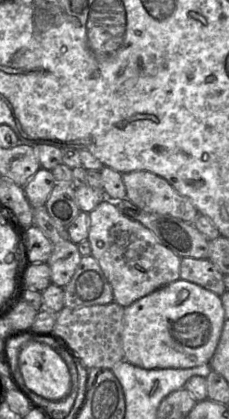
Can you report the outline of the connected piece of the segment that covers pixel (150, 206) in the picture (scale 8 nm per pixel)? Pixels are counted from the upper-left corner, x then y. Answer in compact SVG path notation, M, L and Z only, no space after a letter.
M150 171L121 173L126 199L143 211L167 214L186 222L199 215L197 208L179 194L164 178Z

